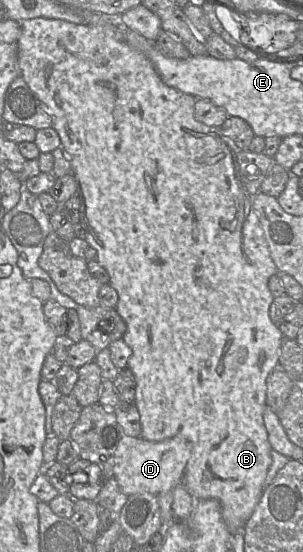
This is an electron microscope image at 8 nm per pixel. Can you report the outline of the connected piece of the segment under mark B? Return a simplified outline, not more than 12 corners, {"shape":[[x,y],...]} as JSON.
{"shape":[[19,22],[118,293],[141,437],[231,535],[265,489],[278,273],[196,97]]}

